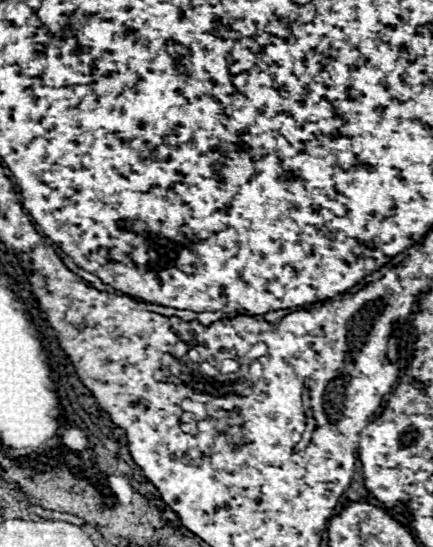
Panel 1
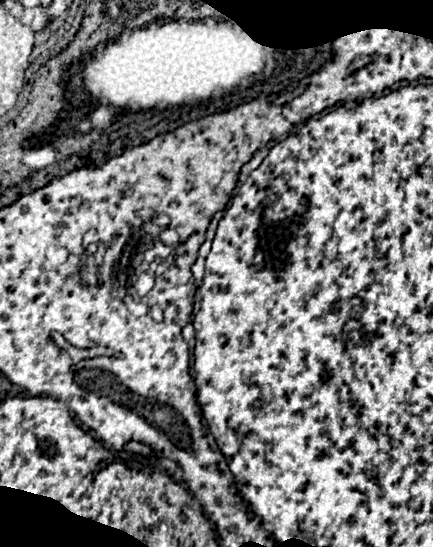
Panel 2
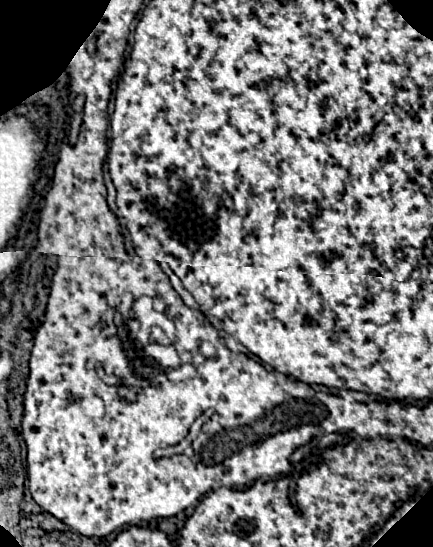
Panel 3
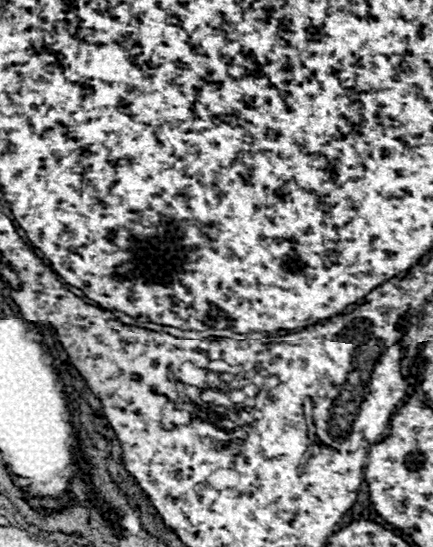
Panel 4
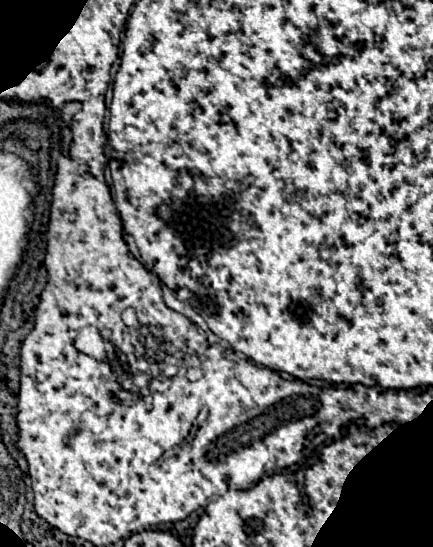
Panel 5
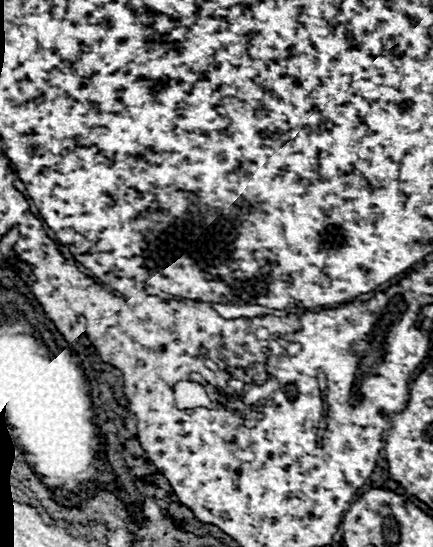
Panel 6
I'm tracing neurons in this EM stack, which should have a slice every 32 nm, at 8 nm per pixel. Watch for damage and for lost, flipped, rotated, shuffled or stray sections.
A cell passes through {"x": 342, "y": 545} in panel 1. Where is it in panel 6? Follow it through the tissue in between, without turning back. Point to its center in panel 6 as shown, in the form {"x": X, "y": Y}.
{"x": 393, "y": 539}

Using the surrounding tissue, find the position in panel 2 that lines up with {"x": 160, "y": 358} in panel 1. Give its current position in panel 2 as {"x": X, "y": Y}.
{"x": 168, "y": 216}

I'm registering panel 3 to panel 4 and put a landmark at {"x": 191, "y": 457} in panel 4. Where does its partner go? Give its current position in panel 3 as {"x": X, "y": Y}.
{"x": 84, "y": 371}

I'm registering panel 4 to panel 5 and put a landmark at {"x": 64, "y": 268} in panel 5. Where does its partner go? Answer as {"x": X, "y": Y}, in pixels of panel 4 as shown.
{"x": 106, "y": 379}

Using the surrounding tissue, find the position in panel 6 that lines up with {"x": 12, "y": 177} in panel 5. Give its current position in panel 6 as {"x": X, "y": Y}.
{"x": 10, "y": 332}

